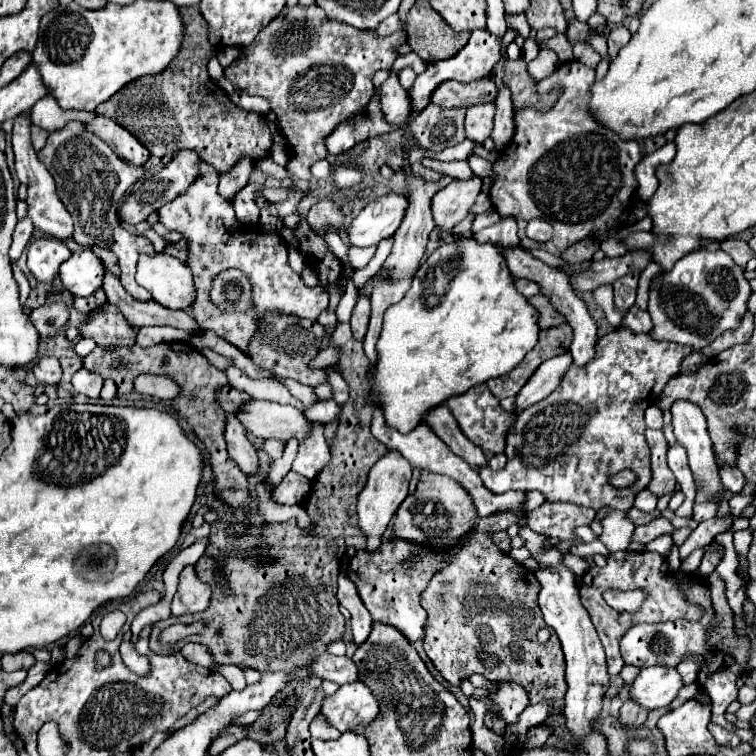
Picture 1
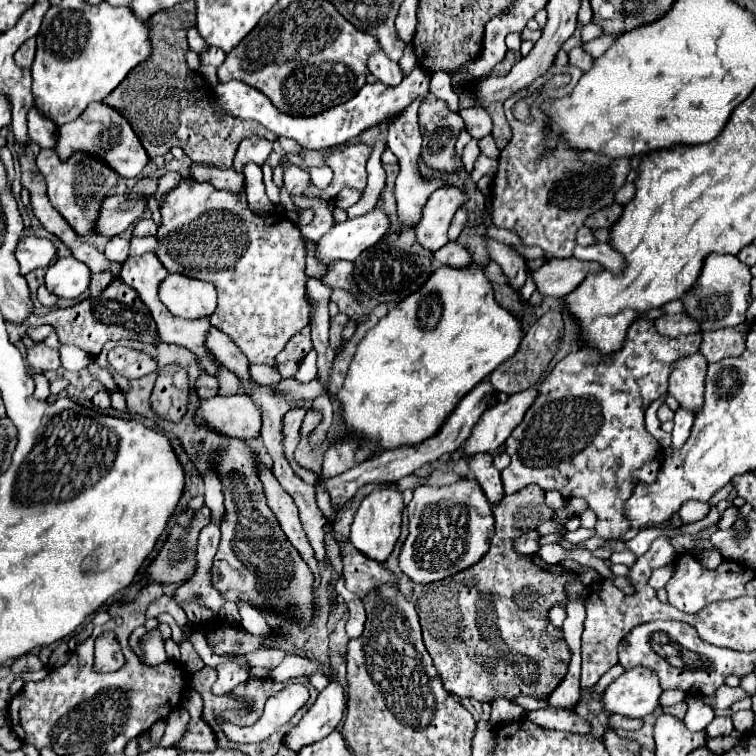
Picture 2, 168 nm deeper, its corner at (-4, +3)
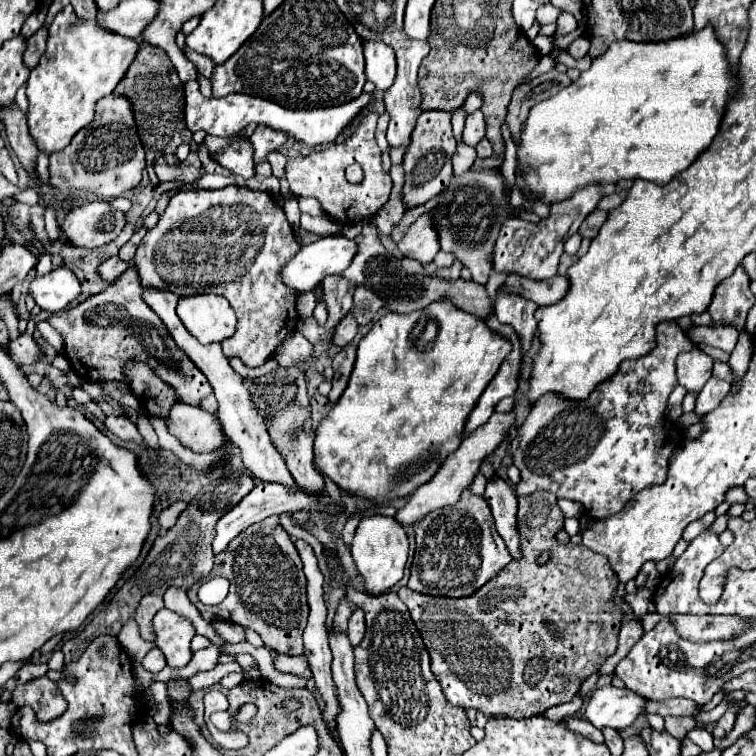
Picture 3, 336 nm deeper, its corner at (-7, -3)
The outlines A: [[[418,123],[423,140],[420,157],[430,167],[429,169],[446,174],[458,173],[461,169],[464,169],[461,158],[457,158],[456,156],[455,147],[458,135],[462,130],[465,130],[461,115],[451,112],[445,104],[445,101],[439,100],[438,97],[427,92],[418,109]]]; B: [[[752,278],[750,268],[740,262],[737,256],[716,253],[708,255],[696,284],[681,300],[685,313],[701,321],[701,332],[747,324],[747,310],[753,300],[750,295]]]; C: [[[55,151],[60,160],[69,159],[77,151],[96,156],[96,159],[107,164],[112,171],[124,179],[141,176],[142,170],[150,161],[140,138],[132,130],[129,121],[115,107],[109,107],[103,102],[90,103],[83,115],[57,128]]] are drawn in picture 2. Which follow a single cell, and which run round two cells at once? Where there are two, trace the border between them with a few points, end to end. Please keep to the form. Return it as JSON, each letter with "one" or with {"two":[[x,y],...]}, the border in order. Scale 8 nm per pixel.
{"A":"one","B":"one","C":"one"}

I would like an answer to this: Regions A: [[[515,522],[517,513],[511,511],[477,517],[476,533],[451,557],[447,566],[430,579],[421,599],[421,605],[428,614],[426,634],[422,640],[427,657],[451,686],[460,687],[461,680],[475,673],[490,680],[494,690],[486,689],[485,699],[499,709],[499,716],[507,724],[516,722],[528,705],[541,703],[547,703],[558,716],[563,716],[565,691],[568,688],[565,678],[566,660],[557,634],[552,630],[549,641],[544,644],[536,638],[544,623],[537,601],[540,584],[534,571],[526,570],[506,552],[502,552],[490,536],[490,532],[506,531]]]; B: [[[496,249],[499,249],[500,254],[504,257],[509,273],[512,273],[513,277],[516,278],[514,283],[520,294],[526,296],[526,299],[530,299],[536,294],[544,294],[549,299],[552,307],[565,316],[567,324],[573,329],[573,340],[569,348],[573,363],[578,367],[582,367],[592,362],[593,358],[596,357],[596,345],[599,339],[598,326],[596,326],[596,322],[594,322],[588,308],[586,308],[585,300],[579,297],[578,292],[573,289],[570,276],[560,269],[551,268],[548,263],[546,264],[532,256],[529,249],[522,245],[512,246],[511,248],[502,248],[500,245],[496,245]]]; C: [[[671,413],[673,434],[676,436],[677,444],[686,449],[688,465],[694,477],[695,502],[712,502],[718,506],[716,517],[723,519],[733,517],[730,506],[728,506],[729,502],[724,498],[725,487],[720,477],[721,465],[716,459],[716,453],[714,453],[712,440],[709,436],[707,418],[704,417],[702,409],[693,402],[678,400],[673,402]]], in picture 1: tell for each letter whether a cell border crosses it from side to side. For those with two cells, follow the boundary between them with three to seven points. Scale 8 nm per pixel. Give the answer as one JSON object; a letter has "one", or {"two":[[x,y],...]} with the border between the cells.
{"A":{"two":[[491,682],[499,680],[516,682],[526,692],[529,704]]},"B":{"two":[[516,278],[521,277],[535,281],[540,286],[541,292]]},"C":"one"}

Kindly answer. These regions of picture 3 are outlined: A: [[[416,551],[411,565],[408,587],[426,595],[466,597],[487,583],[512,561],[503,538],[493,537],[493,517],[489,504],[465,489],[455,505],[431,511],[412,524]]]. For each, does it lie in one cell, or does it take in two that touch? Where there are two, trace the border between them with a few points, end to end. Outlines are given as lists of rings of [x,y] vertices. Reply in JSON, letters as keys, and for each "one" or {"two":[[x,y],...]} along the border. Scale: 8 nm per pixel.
{"A":"one"}

